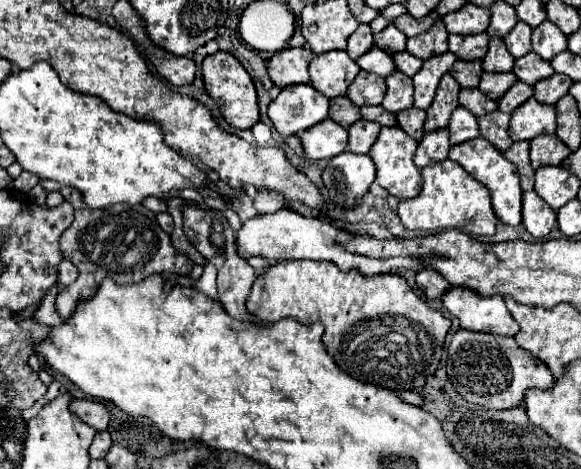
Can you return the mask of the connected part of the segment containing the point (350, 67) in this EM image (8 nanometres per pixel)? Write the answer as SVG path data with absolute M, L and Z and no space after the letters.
M332 50L314 56L310 64L310 82L326 98L346 96L346 90L358 72L360 66L344 50Z

